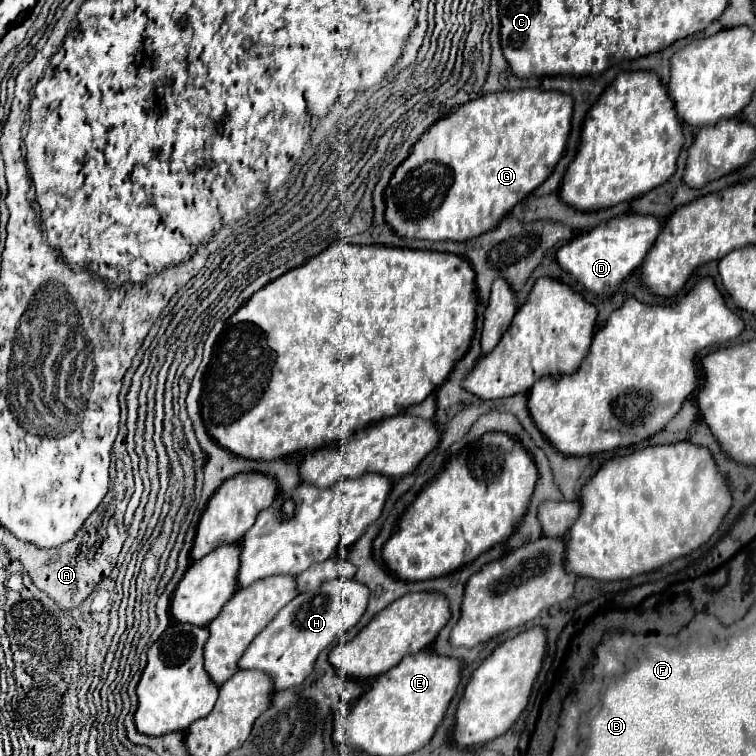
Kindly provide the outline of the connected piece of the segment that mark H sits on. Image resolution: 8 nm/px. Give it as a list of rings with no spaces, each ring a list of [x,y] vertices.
[[[337,578],[317,590],[297,594],[249,644],[239,658],[239,668],[257,668],[271,676],[273,692],[299,686],[313,670],[323,648],[327,648],[343,630],[353,628],[363,616],[369,600],[369,588],[355,580]]]

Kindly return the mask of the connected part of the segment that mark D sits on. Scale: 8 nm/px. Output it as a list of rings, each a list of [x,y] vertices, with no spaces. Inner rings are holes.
[[[623,214],[607,222],[601,222],[593,230],[565,242],[555,252],[555,260],[563,272],[571,274],[589,292],[611,296],[617,290],[617,286],[623,282],[623,278],[641,266],[647,250],[659,236],[659,230],[661,222],[655,216]]]

